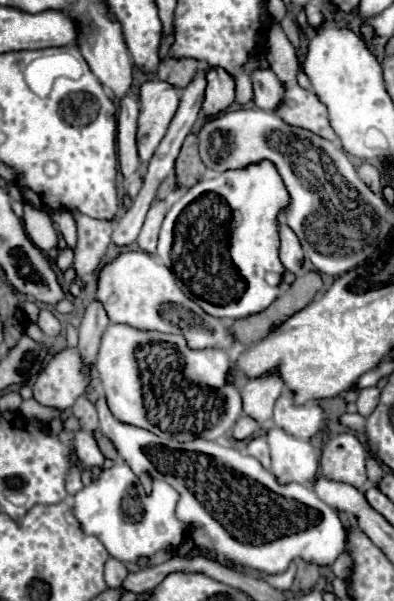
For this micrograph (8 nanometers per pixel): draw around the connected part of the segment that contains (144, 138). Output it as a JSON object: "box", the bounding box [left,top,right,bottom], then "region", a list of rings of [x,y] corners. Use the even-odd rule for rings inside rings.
{"box":[138,80,180,162],"region":[[[148,80],[140,88],[140,116],[138,116],[138,154],[148,162],[164,138],[170,120],[180,102],[180,90],[164,80]]]}

